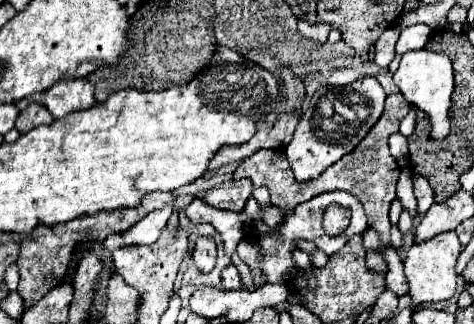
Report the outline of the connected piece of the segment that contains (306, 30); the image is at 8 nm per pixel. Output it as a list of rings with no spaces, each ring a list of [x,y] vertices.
[[[302,20],[298,22],[298,34],[302,38],[310,38],[310,40],[324,42],[328,38],[330,30],[332,28],[328,24],[322,24],[322,22],[318,22],[318,24],[308,24],[308,22],[302,22]]]

